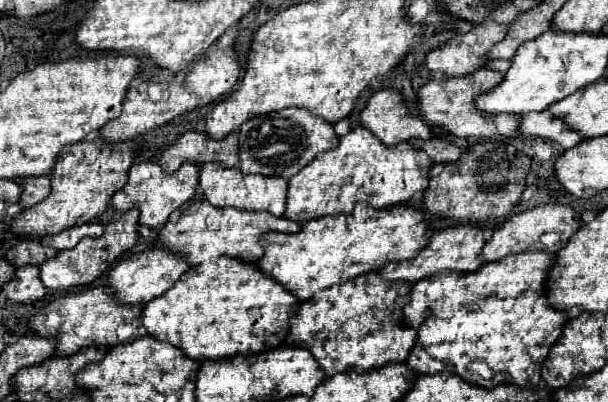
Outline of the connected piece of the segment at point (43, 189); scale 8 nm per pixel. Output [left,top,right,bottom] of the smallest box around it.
[18,177,51,209]

